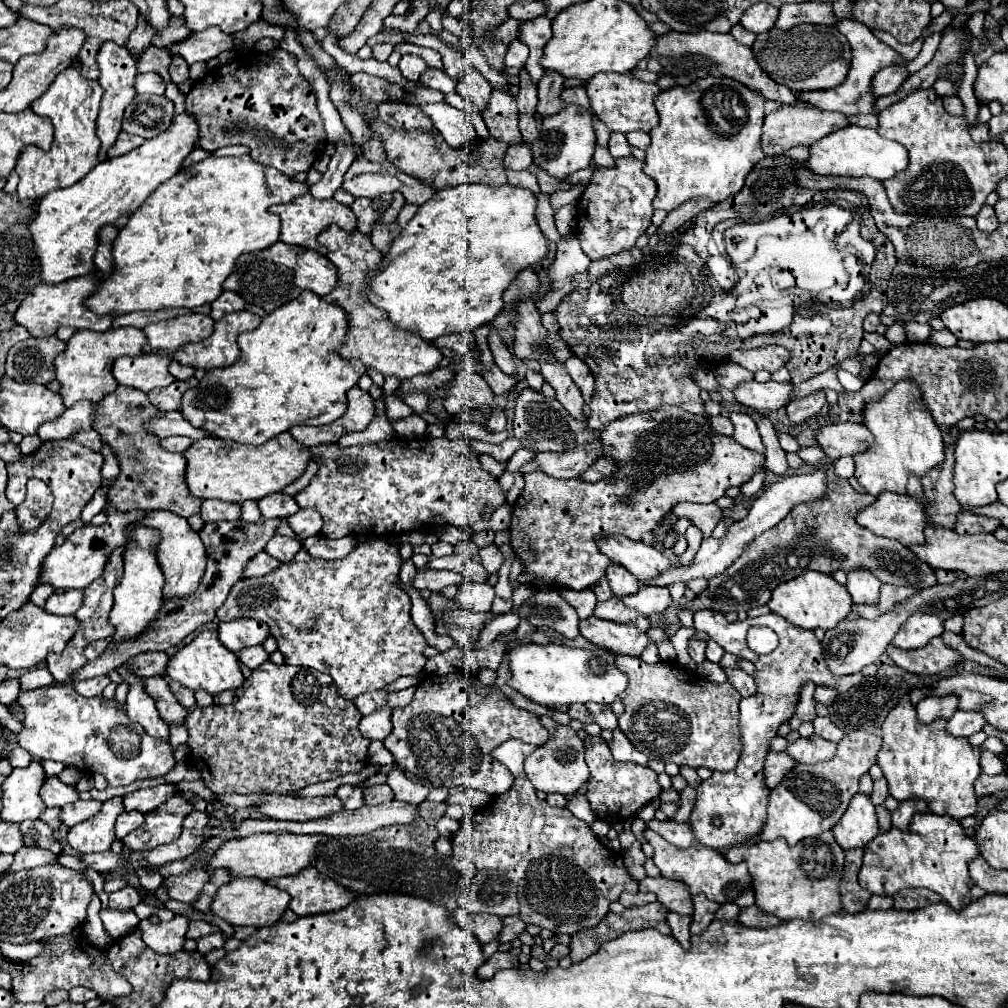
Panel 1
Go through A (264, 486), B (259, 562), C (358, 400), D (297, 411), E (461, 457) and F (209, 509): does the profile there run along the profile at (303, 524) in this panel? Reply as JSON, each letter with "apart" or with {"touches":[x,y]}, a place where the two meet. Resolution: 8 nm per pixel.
{"A":"apart","B":"apart","C":"apart","D":"apart","E":{"touches":[318,513]},"F":"apart"}

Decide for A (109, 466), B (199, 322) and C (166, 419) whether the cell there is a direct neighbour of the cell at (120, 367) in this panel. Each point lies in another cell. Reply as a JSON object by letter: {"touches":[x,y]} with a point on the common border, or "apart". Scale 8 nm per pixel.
{"A":"apart","B":{"touches":[157,353]},"C":"apart"}

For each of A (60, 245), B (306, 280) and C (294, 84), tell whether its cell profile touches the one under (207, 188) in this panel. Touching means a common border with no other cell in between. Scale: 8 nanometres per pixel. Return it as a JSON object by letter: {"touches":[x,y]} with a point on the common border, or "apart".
{"A":{"touches":[155,189]},"B":{"touches":[234,266]},"C":{"touches":[271,166]}}

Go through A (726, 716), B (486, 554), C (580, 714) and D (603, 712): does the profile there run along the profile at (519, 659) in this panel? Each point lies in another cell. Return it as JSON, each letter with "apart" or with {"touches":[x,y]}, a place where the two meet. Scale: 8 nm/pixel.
{"A":{"touches":[625,674]},"B":"apart","C":{"touches":[577,702]},"D":{"touches":[598,702]}}

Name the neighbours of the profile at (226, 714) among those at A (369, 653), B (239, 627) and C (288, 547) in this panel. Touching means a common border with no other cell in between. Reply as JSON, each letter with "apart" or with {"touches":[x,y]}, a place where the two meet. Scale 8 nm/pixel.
{"A":{"touches":[322,672]},"B":"apart","C":"apart"}

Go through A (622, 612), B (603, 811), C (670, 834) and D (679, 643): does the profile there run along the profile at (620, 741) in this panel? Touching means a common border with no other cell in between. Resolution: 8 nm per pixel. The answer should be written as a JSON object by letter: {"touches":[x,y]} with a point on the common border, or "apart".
{"A":"apart","B":{"touches":[619,760]},"C":"apart","D":"apart"}

